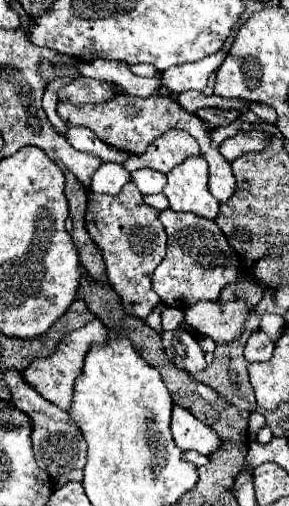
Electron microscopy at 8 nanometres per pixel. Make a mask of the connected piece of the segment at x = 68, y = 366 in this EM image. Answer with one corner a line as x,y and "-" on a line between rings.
95,318
91,320
87,326
83,326
81,330
75,330
71,334
67,334
61,344
59,344
59,350
49,356
49,358
35,358
31,362
31,366
25,370
25,380
49,402
53,402
55,406
59,406
61,410
67,410
69,408
69,402
73,398
73,382
75,378
81,374
81,368
83,368
83,362
85,362
85,356
87,356
87,350
93,346
95,340
109,340
109,332
105,328
105,324

